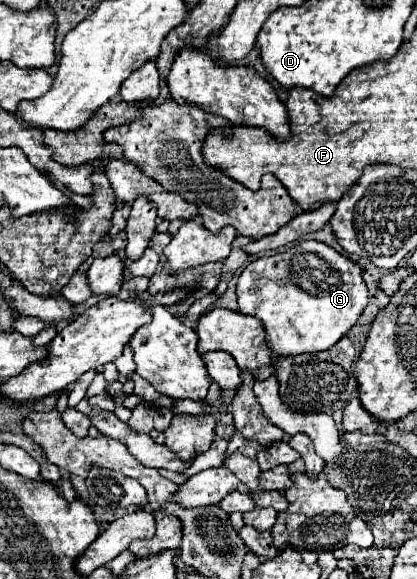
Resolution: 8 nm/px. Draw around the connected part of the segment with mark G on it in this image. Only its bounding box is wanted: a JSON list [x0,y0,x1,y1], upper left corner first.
[237,240,367,356]

